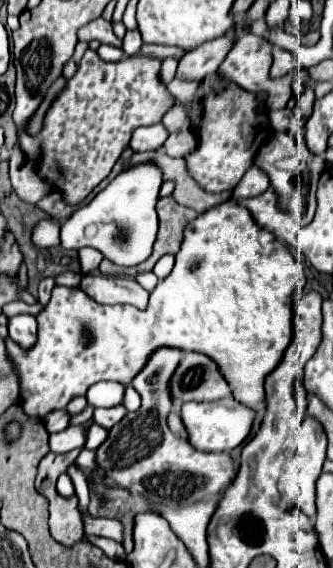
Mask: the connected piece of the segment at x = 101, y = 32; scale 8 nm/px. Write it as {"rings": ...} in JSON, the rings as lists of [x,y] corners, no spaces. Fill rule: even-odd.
{"rings":[[[96,18],[90,24],[86,24],[84,28],[80,28],[78,32],[78,40],[90,42],[90,40],[98,40],[102,44],[110,44],[116,48],[122,48],[122,40],[116,38],[116,34],[112,32],[112,24],[106,22],[104,18]]]}

